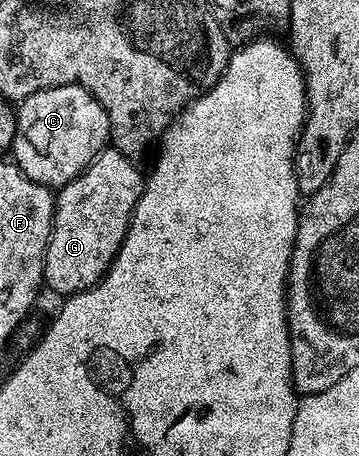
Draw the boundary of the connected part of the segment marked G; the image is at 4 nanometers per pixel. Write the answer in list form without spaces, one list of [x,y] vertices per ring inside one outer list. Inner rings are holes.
[[[107,147],[76,179],[57,190],[54,222],[44,263],[45,288],[69,295],[91,289],[110,270],[114,257],[124,243],[130,216],[144,188],[144,173],[119,149]]]

